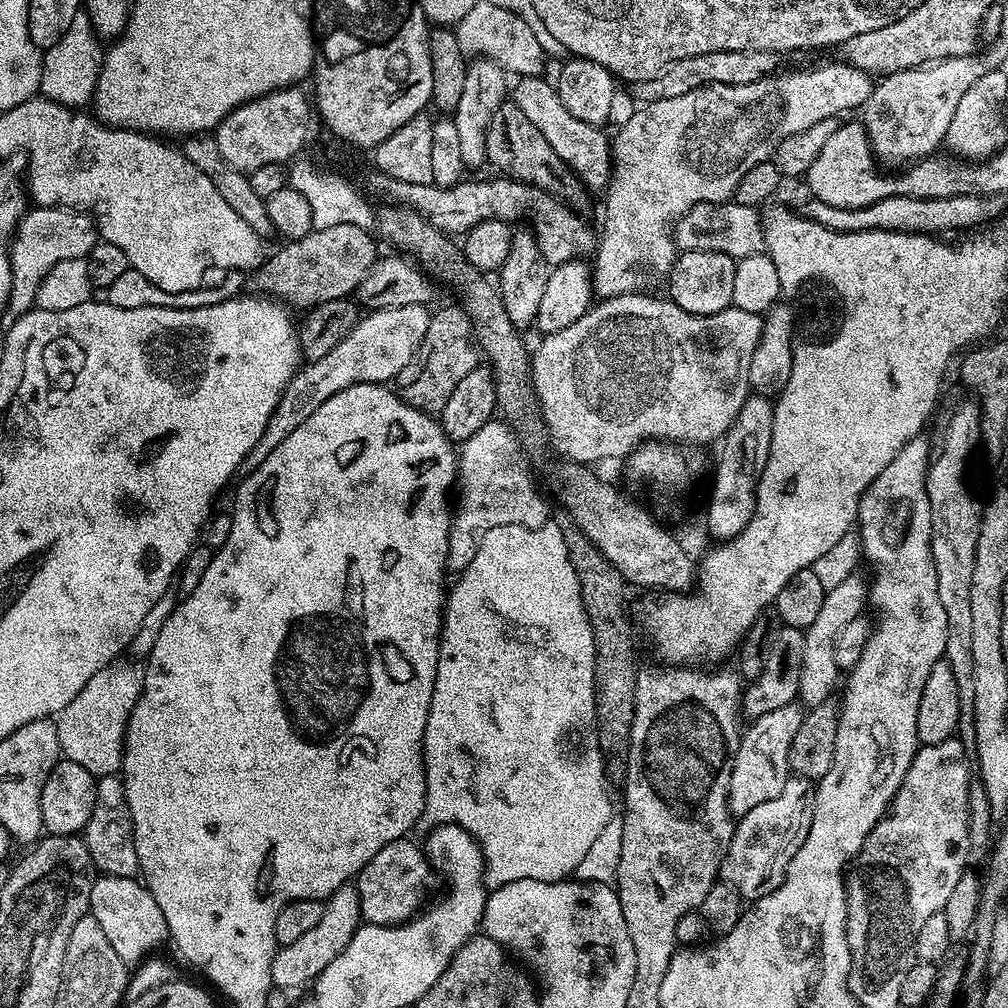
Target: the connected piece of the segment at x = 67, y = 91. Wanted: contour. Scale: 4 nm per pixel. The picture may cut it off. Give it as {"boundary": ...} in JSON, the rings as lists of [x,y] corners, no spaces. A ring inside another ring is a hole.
{"boundary":[[[81,10],[78,14],[74,14],[74,22],[70,22],[66,34],[62,34],[62,38],[54,42],[54,46],[47,48],[43,57],[39,95],[43,99],[53,100],[55,104],[61,104],[63,108],[73,110],[91,105],[100,73],[102,40],[92,29],[87,11]]]}

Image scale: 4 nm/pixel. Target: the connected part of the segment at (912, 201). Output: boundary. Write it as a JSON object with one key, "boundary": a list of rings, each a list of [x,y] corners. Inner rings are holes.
{"boundary":[[[964,194],[950,198],[914,198],[913,196],[891,196],[866,206],[865,208],[835,208],[826,202],[808,198],[802,207],[802,215],[807,220],[818,222],[835,232],[865,232],[866,230],[886,230],[887,232],[923,232],[925,234],[948,234],[951,228],[975,229],[986,220],[998,215],[1004,208],[1005,197]]]}

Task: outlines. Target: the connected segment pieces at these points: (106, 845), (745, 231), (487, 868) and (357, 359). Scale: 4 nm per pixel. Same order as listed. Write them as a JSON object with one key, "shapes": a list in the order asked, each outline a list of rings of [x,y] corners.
{"shapes":[[[[119,775],[101,776],[97,779],[94,814],[90,814],[90,822],[83,830],[82,839],[86,850],[90,850],[92,867],[97,873],[131,877],[139,873],[140,863],[134,850],[130,806],[126,802],[124,781]]],[[[696,204],[675,221],[674,239],[677,249],[692,252],[695,248],[706,248],[731,256],[735,261],[765,251],[762,216],[751,204]]],[[[549,522],[537,528],[527,528],[526,526],[494,526],[494,530],[486,530],[486,534],[480,543],[478,554],[466,566],[463,572],[455,577],[456,585],[449,587],[444,601],[444,618],[440,625],[440,649],[438,650],[438,666],[436,667],[436,677],[434,678],[434,694],[430,698],[430,714],[426,718],[426,730],[424,731],[424,773],[426,774],[426,802],[424,812],[420,815],[419,827],[424,830],[431,830],[438,824],[457,824],[462,830],[466,830],[480,844],[480,849],[484,855],[484,886],[491,890],[501,888],[510,882],[522,882],[522,878],[534,878],[538,882],[554,882],[555,880],[569,879],[575,873],[576,867],[586,853],[593,841],[597,840],[598,834],[605,829],[613,816],[614,807],[612,800],[608,797],[609,777],[606,775],[606,760],[599,751],[580,752],[577,756],[572,756],[568,748],[564,748],[564,739],[571,734],[575,728],[580,728],[583,724],[592,724],[596,715],[596,647],[594,646],[594,634],[590,626],[590,618],[586,618],[586,610],[582,606],[582,594],[578,586],[578,574],[574,574],[574,566],[570,566],[570,554],[566,542],[562,538],[562,530],[554,522]]],[[[423,304],[398,306],[397,308],[377,308],[361,315],[354,330],[346,334],[330,350],[330,354],[322,354],[322,358],[305,363],[286,386],[284,395],[280,397],[274,414],[270,414],[270,422],[263,431],[259,444],[240,463],[239,475],[246,477],[258,468],[269,457],[270,451],[286,438],[286,434],[298,430],[326,398],[334,398],[342,390],[355,384],[384,384],[395,381],[402,369],[414,358],[422,338],[426,338],[426,328],[430,312]]]]}

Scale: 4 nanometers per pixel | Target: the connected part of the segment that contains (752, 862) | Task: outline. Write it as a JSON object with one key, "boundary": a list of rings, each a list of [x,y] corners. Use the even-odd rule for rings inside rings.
{"boundary":[[[793,775],[786,786],[782,786],[782,794],[778,794],[778,798],[770,798],[770,802],[762,802],[762,806],[754,806],[750,814],[739,817],[720,866],[723,883],[734,886],[748,902],[770,894],[770,890],[782,882],[790,866],[790,858],[798,854],[798,846],[806,842],[806,834],[814,818],[815,801],[816,784],[805,776]]]}

